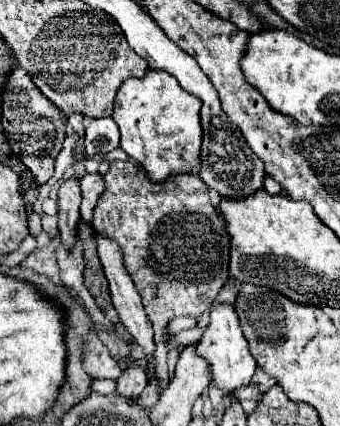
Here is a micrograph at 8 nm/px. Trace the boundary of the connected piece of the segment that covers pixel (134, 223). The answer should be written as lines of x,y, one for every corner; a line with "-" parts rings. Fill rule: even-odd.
118,160
110,164
104,182
108,186
94,208
92,228
94,232
98,232
98,236
118,242
124,256
124,268
132,276
142,296
146,314
154,324
154,334
156,334
154,356
156,360
166,364
170,352
170,334
166,334
168,322
176,316
200,316
214,302
218,290
228,280
230,238
224,232
222,218
216,214
216,208
208,198
208,186
200,180
198,172
176,174
156,184
148,178
146,170
140,164

